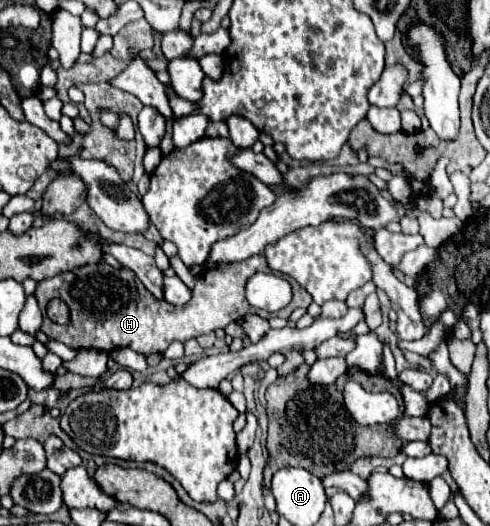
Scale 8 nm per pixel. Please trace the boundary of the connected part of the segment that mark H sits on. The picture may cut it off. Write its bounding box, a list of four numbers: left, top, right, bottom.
[36,254,276,356]

